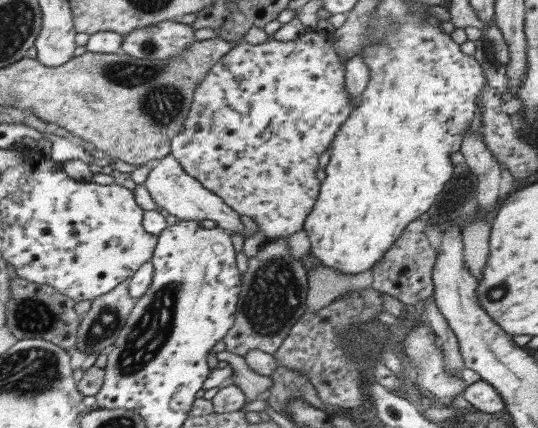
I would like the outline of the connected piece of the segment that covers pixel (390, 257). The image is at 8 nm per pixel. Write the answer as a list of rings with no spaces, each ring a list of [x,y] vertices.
[[[405,233],[393,241],[392,248],[371,268],[370,288],[387,293],[403,304],[415,304],[432,294],[432,268],[436,259],[423,233]]]

